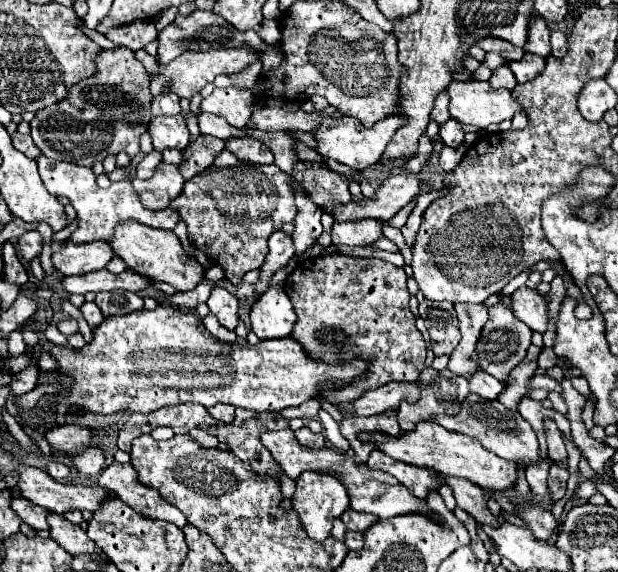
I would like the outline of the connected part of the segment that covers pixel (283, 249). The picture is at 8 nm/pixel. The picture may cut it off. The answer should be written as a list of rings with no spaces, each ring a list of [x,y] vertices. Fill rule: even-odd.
[[[273,232],[273,236],[269,238],[269,254],[267,254],[267,260],[261,268],[261,280],[255,284],[257,292],[265,292],[267,286],[269,286],[271,276],[279,268],[283,268],[293,256],[295,256],[293,238],[285,232]]]

